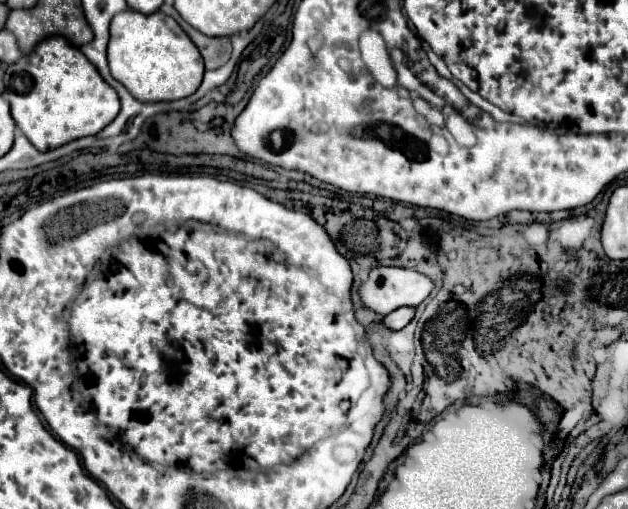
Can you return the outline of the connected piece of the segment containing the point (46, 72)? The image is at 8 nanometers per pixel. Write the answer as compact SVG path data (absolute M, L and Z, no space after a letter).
M47 38L39 42L33 54L23 56L5 72L3 96L11 104L11 114L29 142L45 152L71 140L99 134L117 114L117 92L97 74L97 68L65 38Z

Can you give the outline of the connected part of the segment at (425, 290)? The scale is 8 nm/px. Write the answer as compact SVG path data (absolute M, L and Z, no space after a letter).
M377 266L369 272L369 278L359 286L359 296L361 296L361 302L367 310L371 310L379 316L387 316L389 312L403 308L403 306L417 308L431 294L431 290L433 290L433 282L415 270Z

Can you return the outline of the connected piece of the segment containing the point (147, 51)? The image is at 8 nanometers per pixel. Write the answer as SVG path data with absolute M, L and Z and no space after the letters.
M125 10L111 22L111 40L107 48L111 74L121 82L139 102L173 102L191 96L205 74L205 64L197 46L167 14L139 14Z

